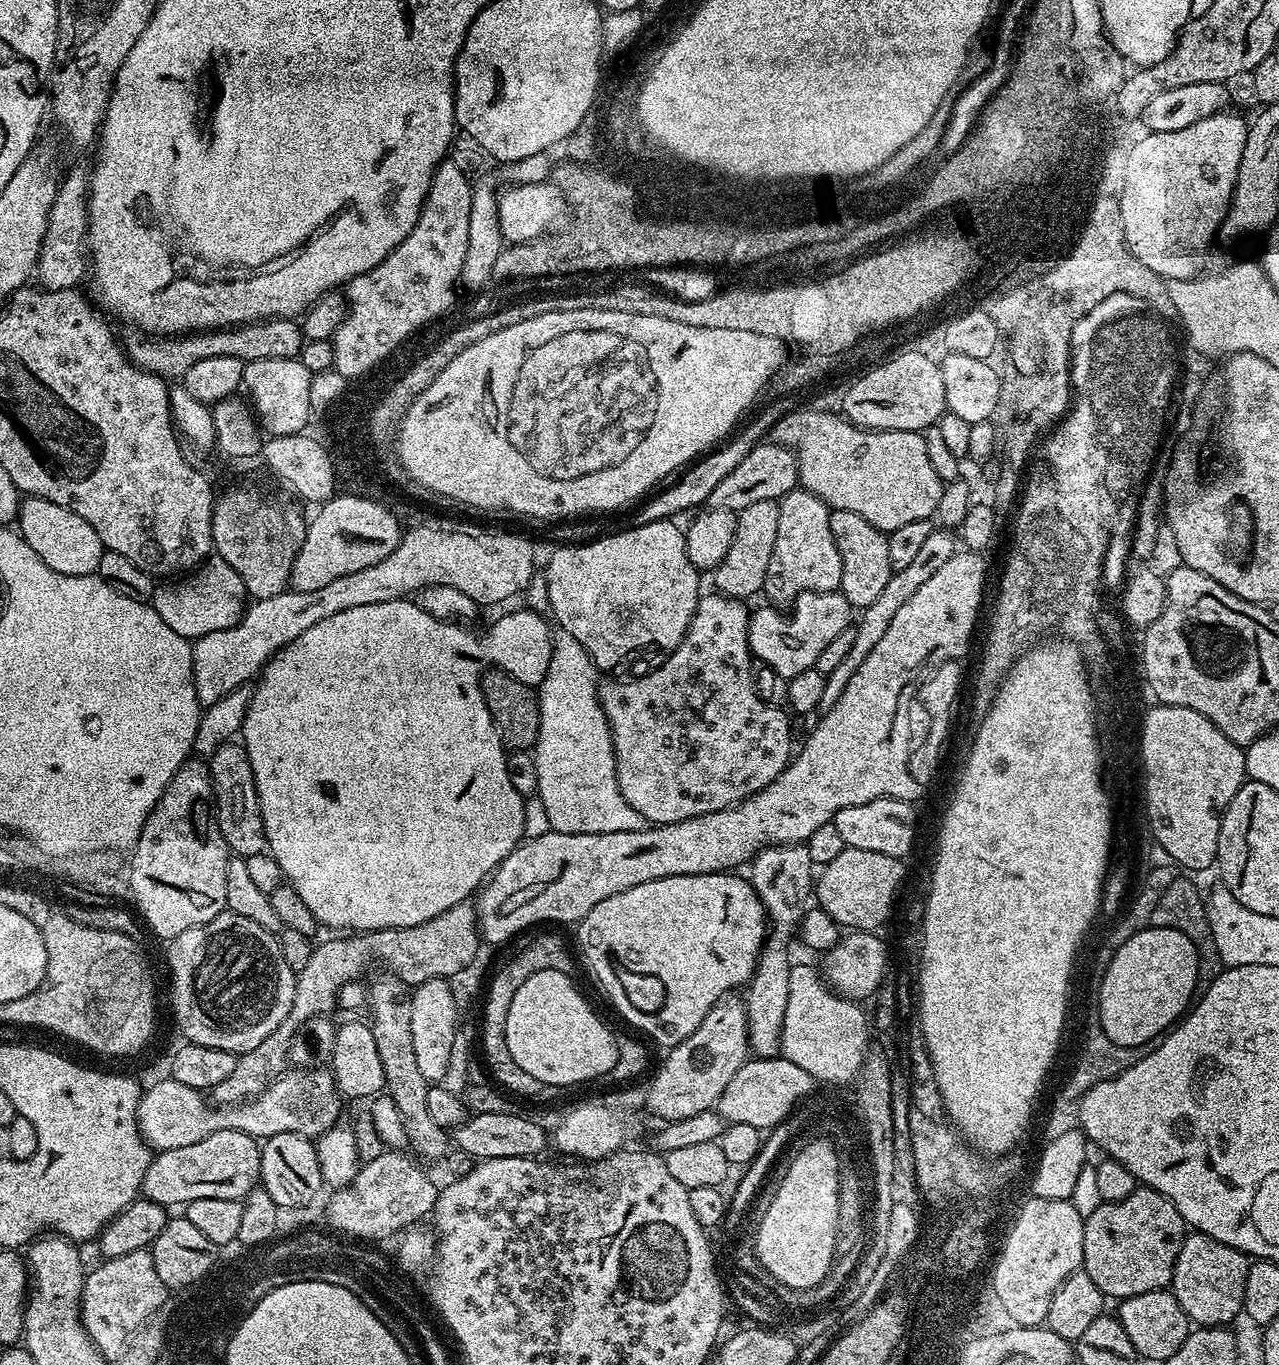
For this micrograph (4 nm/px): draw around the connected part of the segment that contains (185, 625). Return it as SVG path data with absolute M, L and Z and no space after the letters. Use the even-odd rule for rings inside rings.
M215 554L209 555L191 574L161 584L164 585L161 588L159 585L152 593L152 608L170 630L189 638L234 626L246 608L244 583L238 578L238 570L234 570L226 558Z

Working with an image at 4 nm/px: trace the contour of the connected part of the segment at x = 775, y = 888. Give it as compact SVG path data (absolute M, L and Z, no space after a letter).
M773 844L752 857L751 868L750 883L762 902L770 927L752 979L746 985L748 1046L757 1057L767 1058L780 1056L782 1052L780 1043L784 1037L786 1002L790 999L790 970L793 965L793 961L788 960L788 943L792 936L794 940L797 935L800 922L814 896L814 865L804 844Z

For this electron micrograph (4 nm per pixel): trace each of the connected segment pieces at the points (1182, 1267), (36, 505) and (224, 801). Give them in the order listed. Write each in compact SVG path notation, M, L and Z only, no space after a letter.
M1193 1231L1185 1235L1182 1250L1178 1250L1170 1291L1176 1295L1178 1306L1182 1306L1193 1325L1205 1328L1231 1325L1231 1320L1236 1315L1239 1317L1242 1312L1249 1263L1249 1257L1237 1248L1231 1248L1206 1234Z
M37 496L21 499L18 531L30 550L34 550L34 554L38 554L38 558L42 558L50 570L58 570L58 574L91 576L106 550L102 538L94 534L94 526L90 526L86 518L78 518L74 510L66 510L66 506L58 506Z
M243 743L220 744L210 753L207 761L212 774L212 799L216 828L222 834L229 853L247 858L265 851L264 827L258 806L258 794L254 786L254 770L250 770L250 758Z

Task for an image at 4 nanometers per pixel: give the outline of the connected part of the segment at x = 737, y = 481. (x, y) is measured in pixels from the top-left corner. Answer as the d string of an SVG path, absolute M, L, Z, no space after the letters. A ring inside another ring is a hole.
M761 442L738 462L738 466L734 466L734 470L730 470L730 474L726 474L726 478L722 478L722 482L718 482L718 486L714 486L706 504L714 510L738 513L754 502L778 502L787 492L797 491L799 484L800 467L795 451L775 442Z

